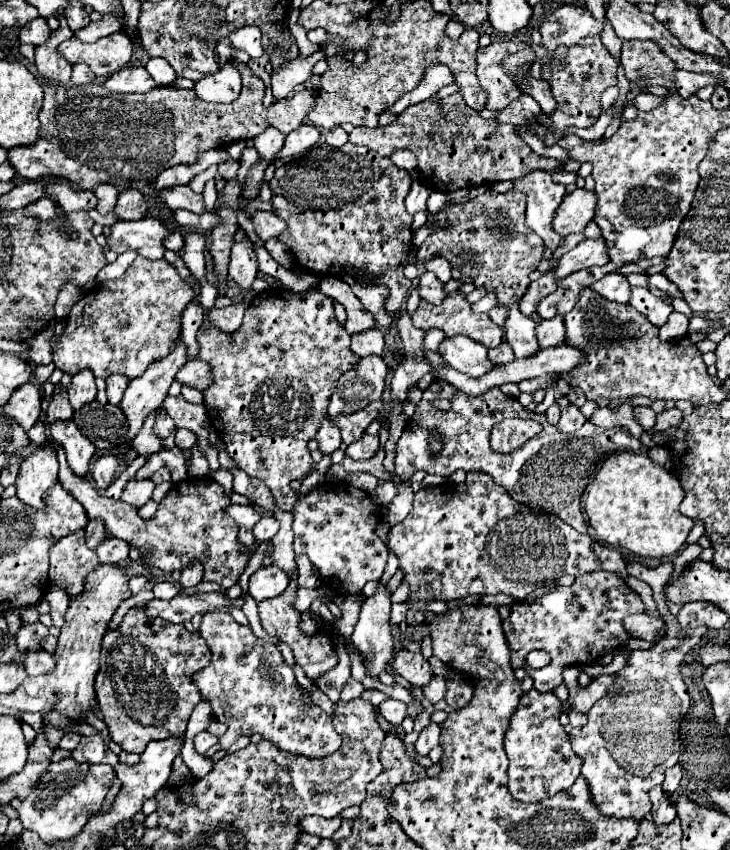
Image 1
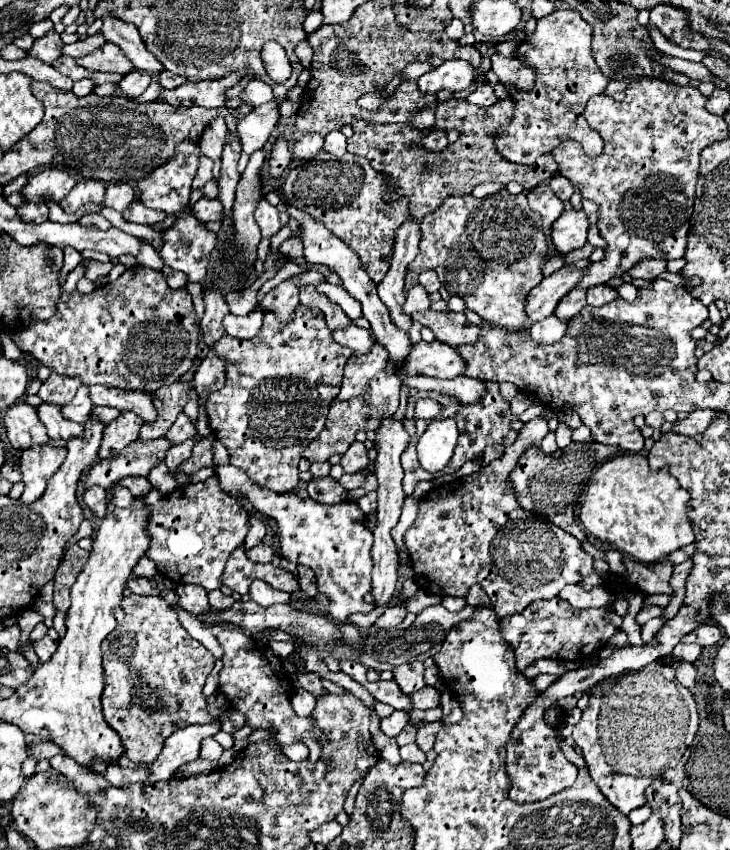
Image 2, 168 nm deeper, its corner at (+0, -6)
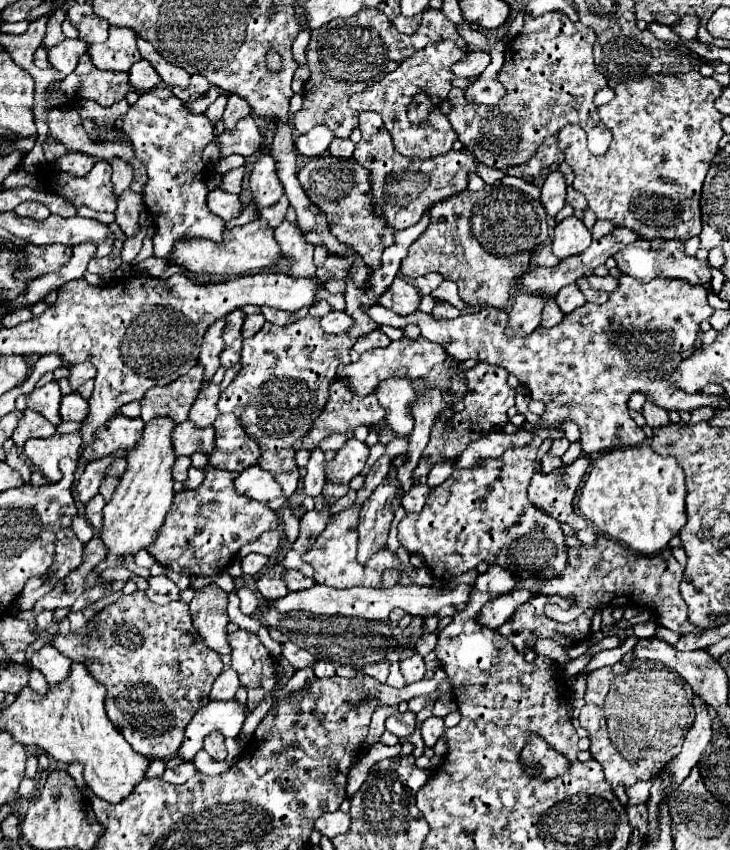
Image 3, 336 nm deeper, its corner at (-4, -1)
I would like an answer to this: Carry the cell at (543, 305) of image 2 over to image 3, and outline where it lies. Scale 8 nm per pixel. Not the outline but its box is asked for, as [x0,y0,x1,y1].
[508,291,554,335]

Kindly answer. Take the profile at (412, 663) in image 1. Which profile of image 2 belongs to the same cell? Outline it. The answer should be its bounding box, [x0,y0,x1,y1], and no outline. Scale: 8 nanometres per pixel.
[394,662,424,694]

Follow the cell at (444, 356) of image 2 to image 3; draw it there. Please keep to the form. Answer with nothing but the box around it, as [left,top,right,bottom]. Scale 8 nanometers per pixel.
[338,337,448,397]

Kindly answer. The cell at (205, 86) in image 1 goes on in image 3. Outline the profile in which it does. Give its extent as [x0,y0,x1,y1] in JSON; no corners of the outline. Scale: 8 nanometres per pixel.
[116,85,224,257]

